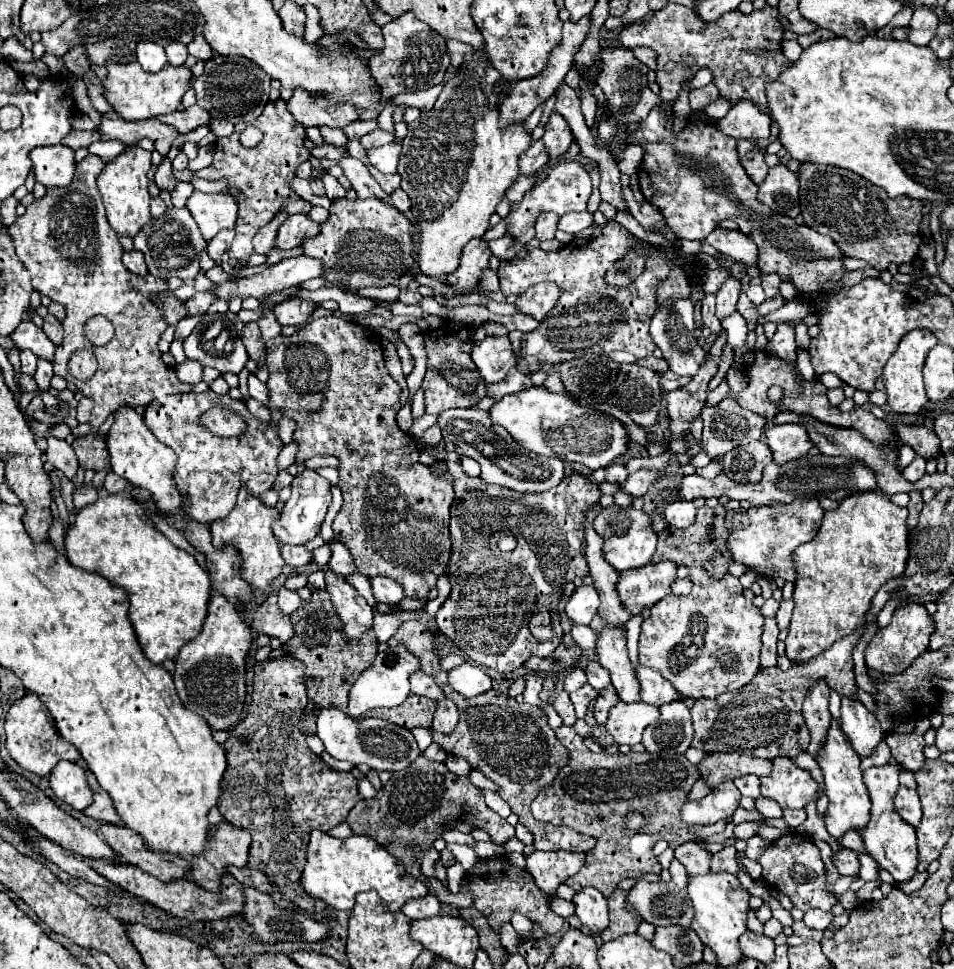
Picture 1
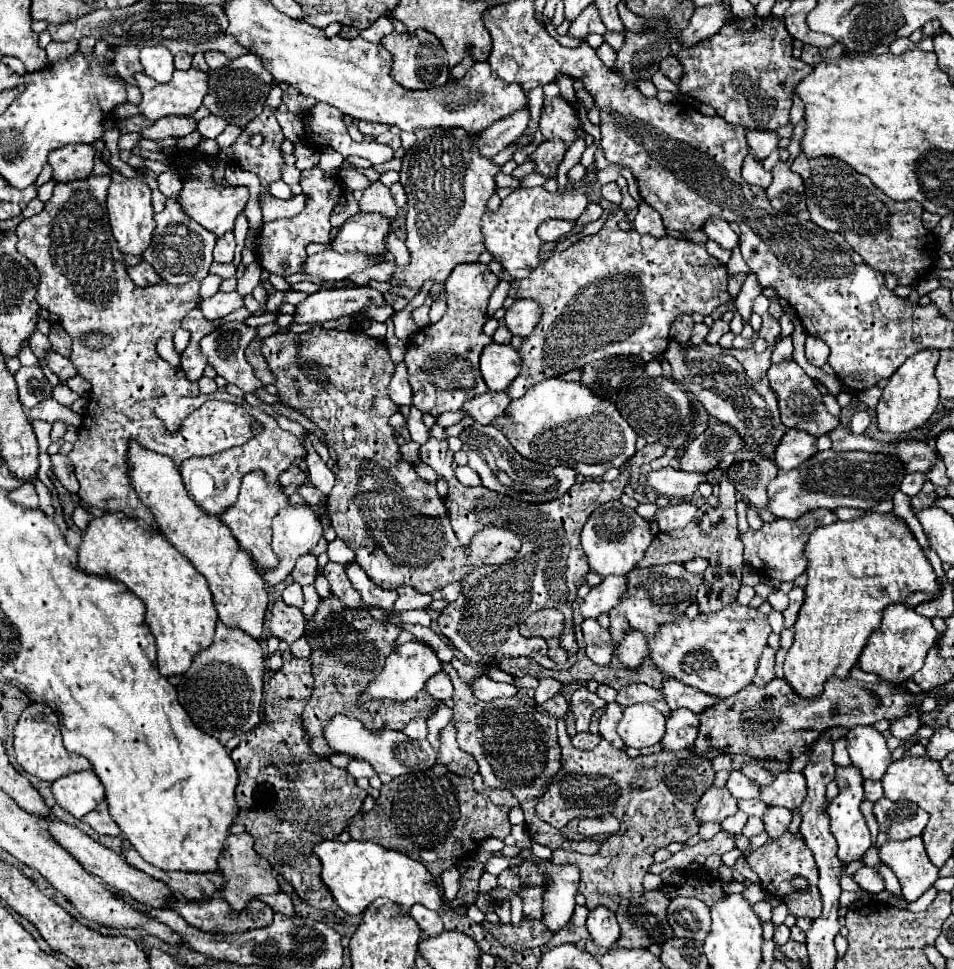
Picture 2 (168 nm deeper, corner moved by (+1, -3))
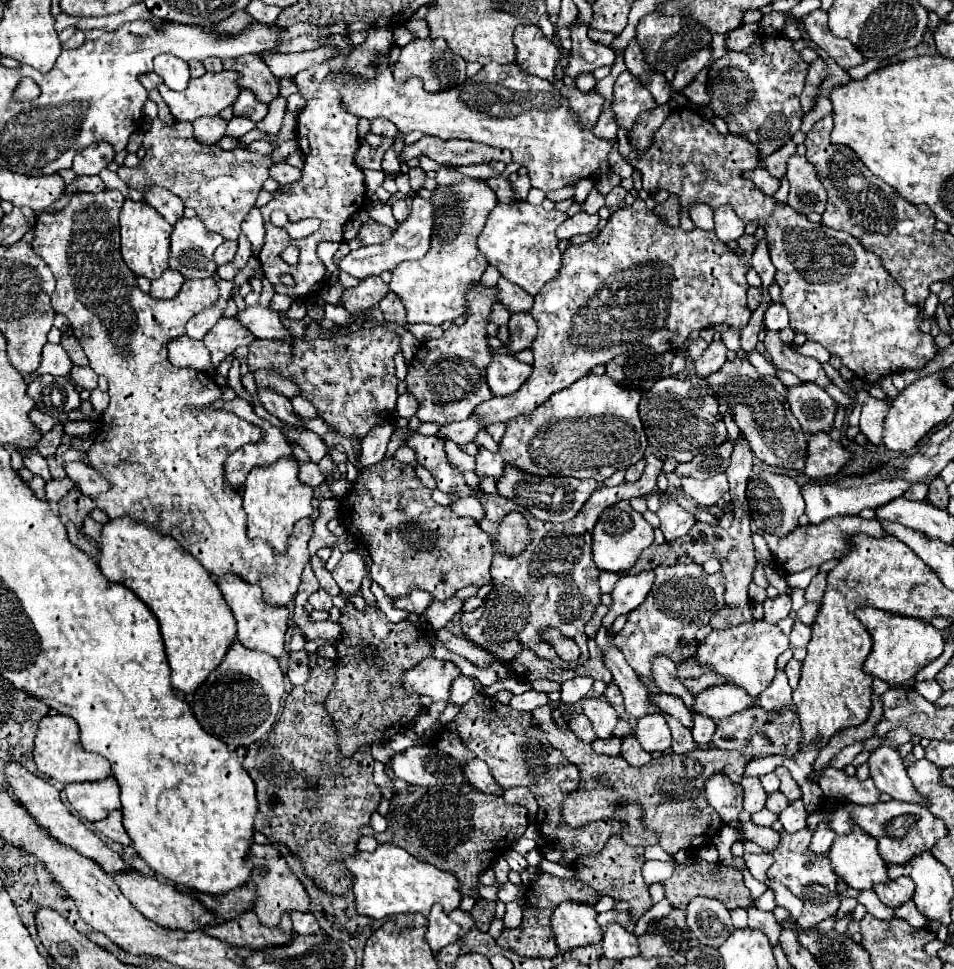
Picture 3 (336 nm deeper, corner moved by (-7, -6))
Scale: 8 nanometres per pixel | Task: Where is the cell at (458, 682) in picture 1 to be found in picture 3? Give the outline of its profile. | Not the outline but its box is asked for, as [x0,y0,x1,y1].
[511,690,549,712]

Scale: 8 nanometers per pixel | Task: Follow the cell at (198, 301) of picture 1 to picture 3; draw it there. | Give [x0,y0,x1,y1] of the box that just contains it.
[237,304,293,342]

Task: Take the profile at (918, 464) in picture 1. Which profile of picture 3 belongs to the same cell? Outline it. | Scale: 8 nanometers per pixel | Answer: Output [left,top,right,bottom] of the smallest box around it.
[903,484,927,500]

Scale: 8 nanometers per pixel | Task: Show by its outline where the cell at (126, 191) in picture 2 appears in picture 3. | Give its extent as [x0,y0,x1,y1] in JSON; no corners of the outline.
[121,200,173,280]

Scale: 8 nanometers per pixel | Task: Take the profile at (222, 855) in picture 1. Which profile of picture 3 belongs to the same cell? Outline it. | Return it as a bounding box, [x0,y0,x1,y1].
[249,844,309,926]

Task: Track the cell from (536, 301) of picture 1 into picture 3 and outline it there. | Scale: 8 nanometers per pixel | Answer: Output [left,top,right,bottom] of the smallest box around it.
[505,314,537,354]

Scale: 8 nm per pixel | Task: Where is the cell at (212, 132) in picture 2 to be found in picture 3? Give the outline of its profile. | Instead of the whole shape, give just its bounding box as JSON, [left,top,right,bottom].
[227,116,255,138]

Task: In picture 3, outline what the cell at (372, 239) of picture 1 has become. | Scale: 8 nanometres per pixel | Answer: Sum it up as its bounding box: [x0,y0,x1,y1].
[359,220,393,246]

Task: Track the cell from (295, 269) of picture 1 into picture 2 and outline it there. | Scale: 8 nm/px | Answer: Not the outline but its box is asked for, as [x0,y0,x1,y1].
[301,249,381,281]

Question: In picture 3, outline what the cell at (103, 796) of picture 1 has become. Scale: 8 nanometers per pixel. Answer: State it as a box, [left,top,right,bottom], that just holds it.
[95,810,131,846]

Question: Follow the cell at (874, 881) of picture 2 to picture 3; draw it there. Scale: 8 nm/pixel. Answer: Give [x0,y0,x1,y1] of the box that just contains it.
[873,876,915,908]

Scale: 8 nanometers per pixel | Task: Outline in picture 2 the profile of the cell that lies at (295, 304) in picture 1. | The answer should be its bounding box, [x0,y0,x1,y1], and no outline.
[293,287,385,323]

